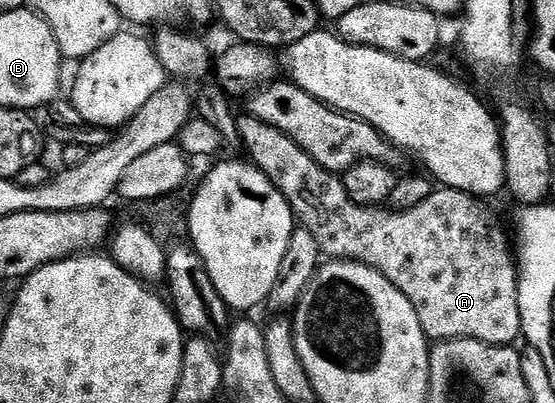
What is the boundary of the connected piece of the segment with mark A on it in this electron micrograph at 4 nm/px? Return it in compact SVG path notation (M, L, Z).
M247 113L241 114L236 123L242 147L248 150L247 158L256 164L259 171L266 173L270 181L274 181L282 197L286 197L292 206L292 214L299 226L310 229L321 252L329 260L350 259L382 273L382 277L386 277L386 281L390 281L390 285L394 285L408 298L410 305L414 305L414 313L418 313L418 321L429 340L477 339L483 343L507 346L521 336L523 327L517 295L519 274L513 252L512 255L510 253L512 247L495 217L480 204L483 202L477 196L436 189L426 197L426 201L422 201L422 205L414 205L414 209L394 211L383 206L363 207L348 196L344 180L337 172L318 165L318 161L314 161L314 157L310 157L310 153L303 151L293 139L286 137L282 129L266 121L258 121L258 117Z

